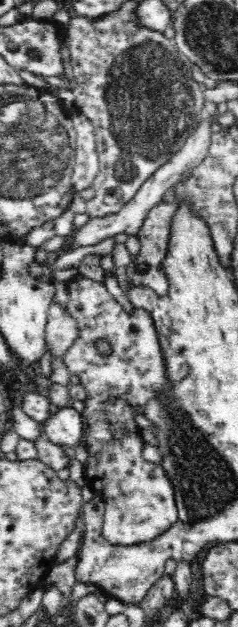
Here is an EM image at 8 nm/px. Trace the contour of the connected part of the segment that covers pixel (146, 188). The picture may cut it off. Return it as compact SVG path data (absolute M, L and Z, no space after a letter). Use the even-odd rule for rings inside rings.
M210 117L209 122L203 122L195 126L190 136L185 140L185 143L183 143L173 155L170 155L169 159L161 164L161 167L159 167L155 173L151 173L151 175L141 183L141 187L137 189L135 195L133 195L118 212L115 212L111 216L104 217L103 220L92 217L83 227L77 229L74 242L70 249L75 246L95 245L99 243L101 239L111 238L121 233L125 233L129 237L135 235L140 229L139 227L141 227L142 221L147 217L149 210L161 202L163 195L165 195L179 179L186 177L194 167L201 165L201 162L205 159L205 155L209 153L207 149L209 149L209 141L212 134L210 129L212 123Z

